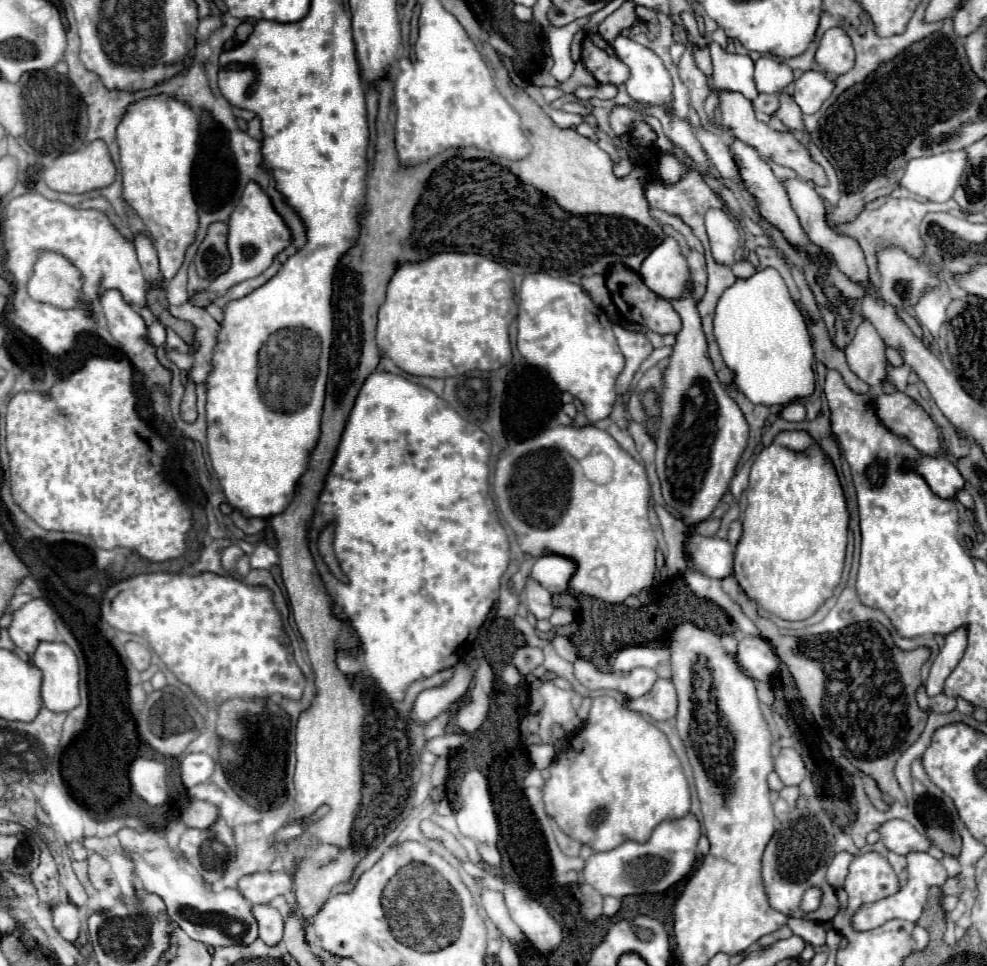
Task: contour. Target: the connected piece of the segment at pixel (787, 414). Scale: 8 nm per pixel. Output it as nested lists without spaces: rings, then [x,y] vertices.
[[[795,400],[789,406],[785,406],[779,416],[785,418],[785,420],[789,420],[789,422],[803,422],[805,416],[807,416],[807,410],[805,410],[805,406],[799,400]]]

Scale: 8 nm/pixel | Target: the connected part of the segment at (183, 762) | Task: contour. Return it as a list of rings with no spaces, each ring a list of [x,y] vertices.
[[[189,754],[179,760],[181,782],[185,788],[193,788],[201,782],[207,782],[215,768],[215,756],[211,754]]]

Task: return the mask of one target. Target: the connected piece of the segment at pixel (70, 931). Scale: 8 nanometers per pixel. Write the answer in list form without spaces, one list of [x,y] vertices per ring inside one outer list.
[[[63,902],[57,908],[53,908],[53,922],[57,932],[69,940],[75,942],[79,936],[79,910],[71,902]]]

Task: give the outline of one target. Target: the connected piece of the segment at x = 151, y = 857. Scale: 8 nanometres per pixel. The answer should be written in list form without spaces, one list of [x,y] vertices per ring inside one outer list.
[[[121,828],[117,832],[117,838],[121,842],[123,852],[135,864],[135,888],[141,888],[149,894],[157,894],[165,902],[171,924],[179,926],[189,938],[203,942],[209,948],[251,944],[257,938],[257,924],[255,916],[251,916],[251,904],[233,888],[213,892],[207,886],[203,886],[201,880],[197,880],[187,868],[179,864],[161,832],[137,832],[131,828]]]

